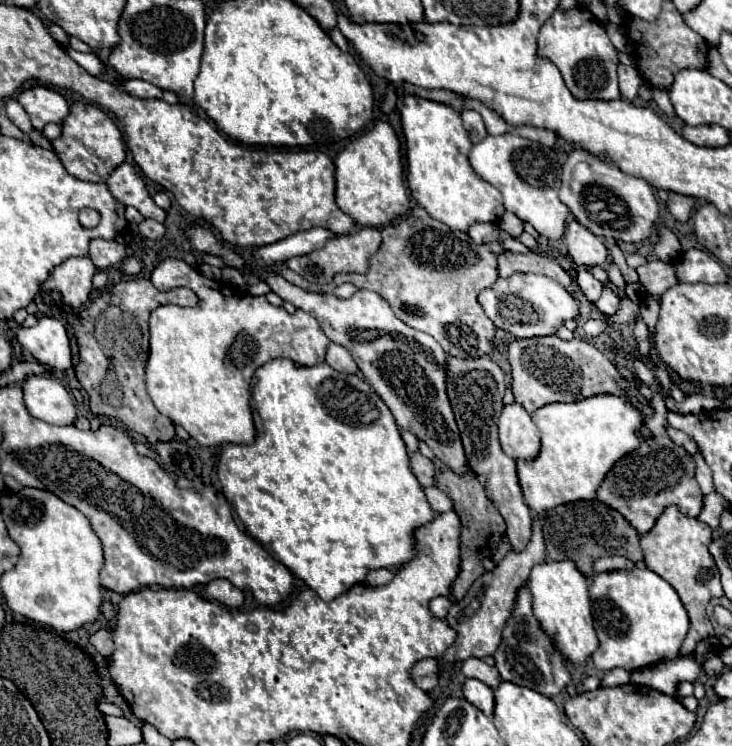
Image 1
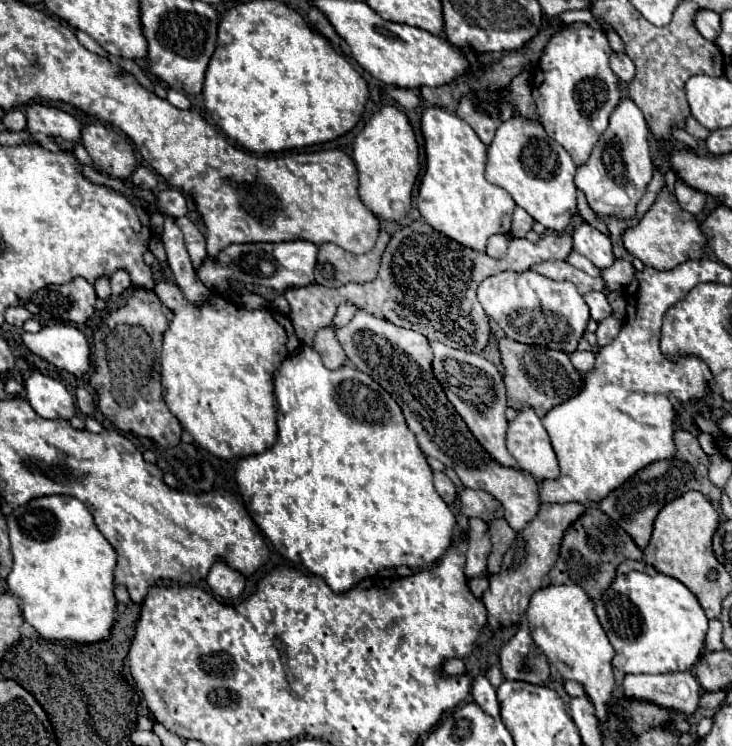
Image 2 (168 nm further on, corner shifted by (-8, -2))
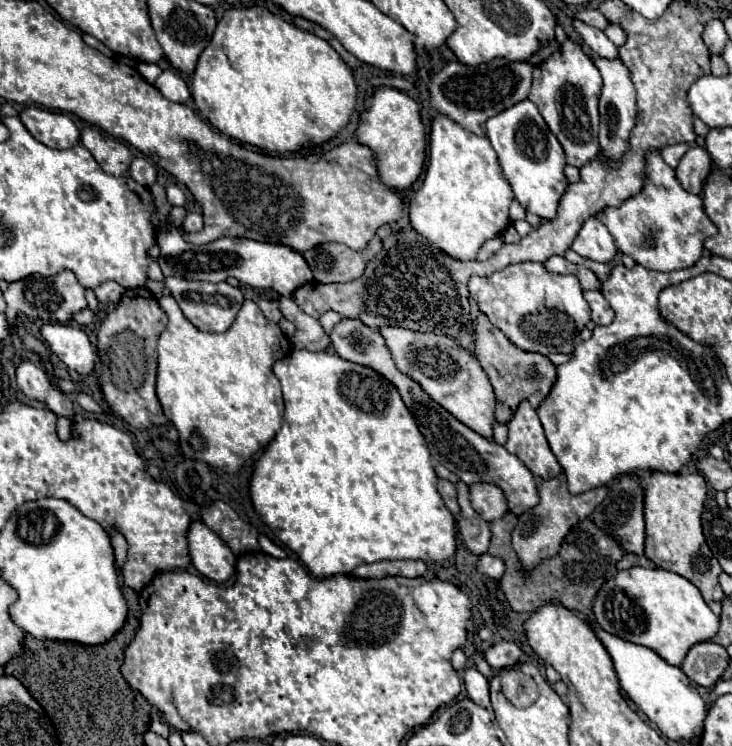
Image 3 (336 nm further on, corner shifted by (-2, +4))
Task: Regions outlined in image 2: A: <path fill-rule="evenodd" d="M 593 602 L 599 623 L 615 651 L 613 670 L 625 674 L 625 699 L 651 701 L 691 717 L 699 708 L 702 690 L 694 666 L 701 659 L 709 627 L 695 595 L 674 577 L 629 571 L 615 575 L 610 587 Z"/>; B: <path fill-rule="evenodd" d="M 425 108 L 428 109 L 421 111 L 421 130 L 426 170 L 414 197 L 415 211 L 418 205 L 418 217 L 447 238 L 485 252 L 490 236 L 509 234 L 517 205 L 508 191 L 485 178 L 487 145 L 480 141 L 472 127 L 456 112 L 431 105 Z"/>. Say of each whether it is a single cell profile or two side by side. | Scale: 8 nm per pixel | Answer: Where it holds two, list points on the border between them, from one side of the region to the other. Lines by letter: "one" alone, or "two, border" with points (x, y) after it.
A: two, border (693, 671), (688, 669), (671, 672), (628, 673), (625, 675)
B: one

